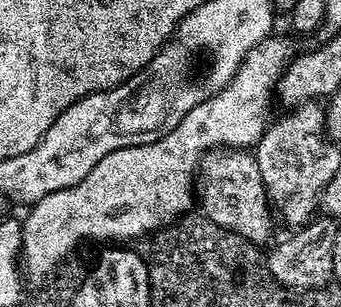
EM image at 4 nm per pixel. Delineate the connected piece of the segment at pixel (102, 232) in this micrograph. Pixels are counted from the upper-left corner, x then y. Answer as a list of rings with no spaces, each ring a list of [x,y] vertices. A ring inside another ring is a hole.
[[[272,35],[261,42],[241,63],[237,75],[232,81],[211,97],[205,98],[169,135],[141,147],[125,147],[105,155],[81,183],[68,189],[53,191],[45,195],[36,205],[26,210],[27,218],[22,218],[23,252],[21,269],[26,280],[39,285],[82,241],[107,241],[103,243],[123,243],[126,237],[143,239],[163,228],[164,225],[192,212],[191,204],[197,201],[197,174],[201,162],[212,151],[223,149],[246,149],[258,145],[263,132],[272,124],[271,104],[276,104],[279,80],[287,66],[296,56],[297,50],[283,37]]]

